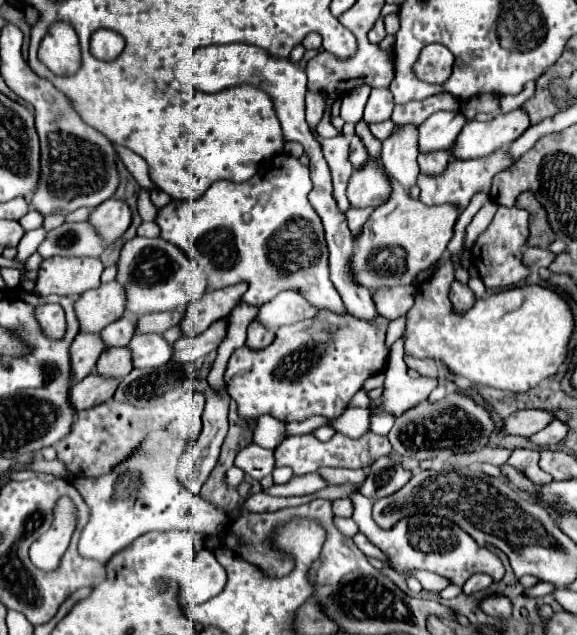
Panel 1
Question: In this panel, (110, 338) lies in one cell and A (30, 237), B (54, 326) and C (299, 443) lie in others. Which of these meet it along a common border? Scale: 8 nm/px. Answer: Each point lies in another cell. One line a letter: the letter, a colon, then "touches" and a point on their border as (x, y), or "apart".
A: apart
B: apart
C: apart

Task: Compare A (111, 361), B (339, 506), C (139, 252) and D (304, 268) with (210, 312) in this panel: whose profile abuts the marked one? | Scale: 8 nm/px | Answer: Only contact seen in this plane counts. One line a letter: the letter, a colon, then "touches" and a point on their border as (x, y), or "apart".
A: apart
B: apart
C: touches (196, 300)
D: touches (232, 285)

